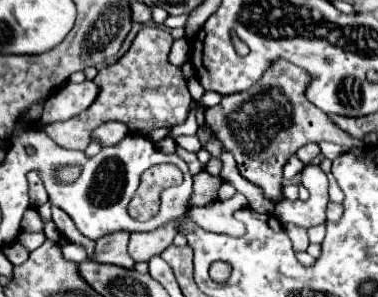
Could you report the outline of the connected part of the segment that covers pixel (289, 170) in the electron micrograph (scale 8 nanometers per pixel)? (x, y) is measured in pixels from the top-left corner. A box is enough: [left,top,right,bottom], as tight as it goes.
[284,156,304,178]

